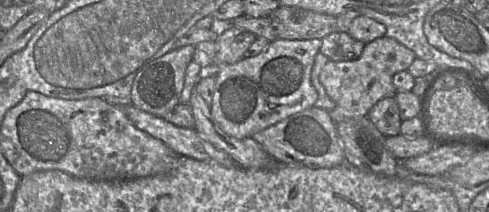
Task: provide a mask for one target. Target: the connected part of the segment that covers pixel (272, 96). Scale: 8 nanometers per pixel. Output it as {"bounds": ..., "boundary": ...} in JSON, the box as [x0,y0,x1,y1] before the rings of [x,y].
{"bounds":[210,39,321,139],"boundary":[[[278,39],[270,42],[256,56],[244,57],[234,64],[222,63],[217,65],[218,72],[214,75],[216,88],[210,109],[213,118],[217,121],[221,129],[235,138],[244,139],[252,137],[255,133],[296,113],[313,107],[318,95],[311,82],[311,72],[315,56],[320,51],[321,44],[321,39]]]}

